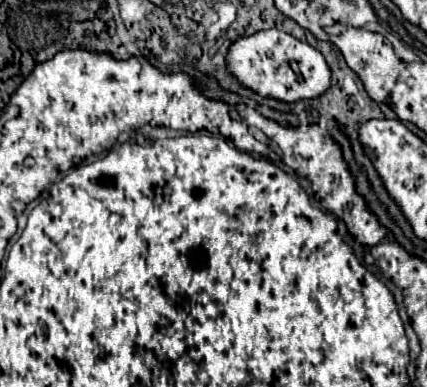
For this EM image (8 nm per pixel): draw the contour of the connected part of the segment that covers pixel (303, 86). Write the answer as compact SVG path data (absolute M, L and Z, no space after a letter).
M273 28L231 42L225 62L227 72L235 76L243 88L257 92L261 98L275 98L281 102L311 100L325 94L331 86L331 70L323 54L313 46Z

